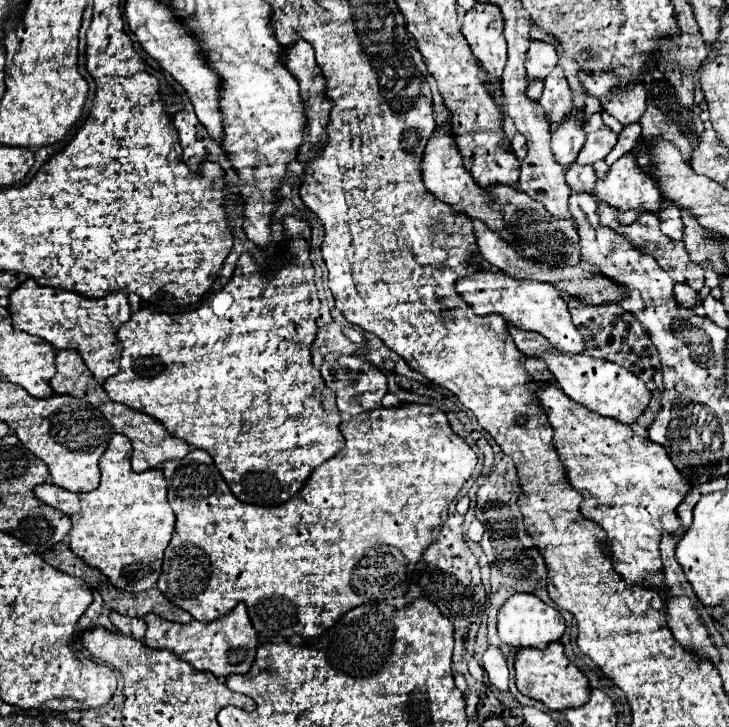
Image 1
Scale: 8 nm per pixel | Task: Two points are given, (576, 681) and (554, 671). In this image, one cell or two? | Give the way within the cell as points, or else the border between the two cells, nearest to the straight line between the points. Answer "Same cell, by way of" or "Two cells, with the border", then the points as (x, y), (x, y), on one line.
Same cell, by way of (561, 675)

